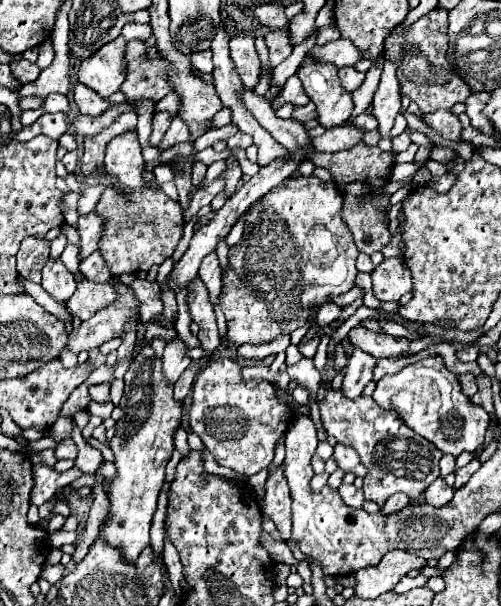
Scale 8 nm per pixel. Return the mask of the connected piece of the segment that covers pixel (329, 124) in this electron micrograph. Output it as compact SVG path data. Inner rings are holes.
M308 59L300 67L298 77L306 89L306 95L314 101L318 111L318 123L324 129L342 127L348 123L354 111L354 103L352 95L340 87L338 71L334 65Z

